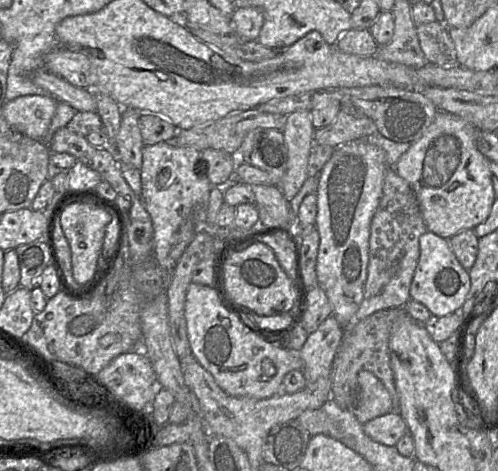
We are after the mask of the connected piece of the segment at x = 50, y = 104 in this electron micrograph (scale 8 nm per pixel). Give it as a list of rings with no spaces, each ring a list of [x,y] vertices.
[[[25,95],[6,101],[1,110],[13,130],[34,140],[43,141],[58,102],[52,96]]]

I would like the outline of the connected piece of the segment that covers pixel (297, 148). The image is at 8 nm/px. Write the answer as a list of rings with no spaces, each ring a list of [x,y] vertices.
[[[297,110],[286,116],[282,131],[287,146],[287,165],[277,186],[284,198],[290,201],[308,178],[308,157],[315,131],[311,111]]]

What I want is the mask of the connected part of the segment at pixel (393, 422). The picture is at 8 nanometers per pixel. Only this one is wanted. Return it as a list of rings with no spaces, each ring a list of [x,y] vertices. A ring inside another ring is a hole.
[[[392,410],[363,424],[363,430],[375,442],[395,446],[408,432],[408,427],[400,413]]]

